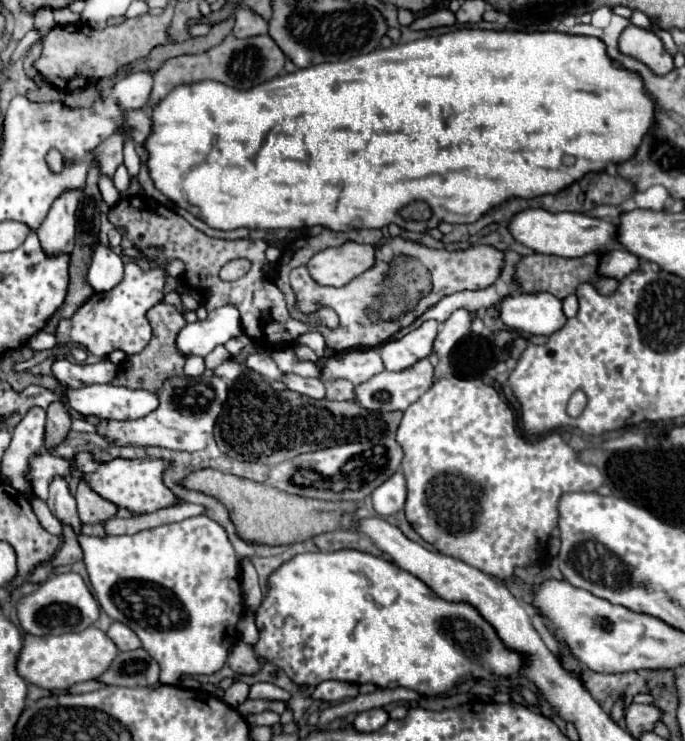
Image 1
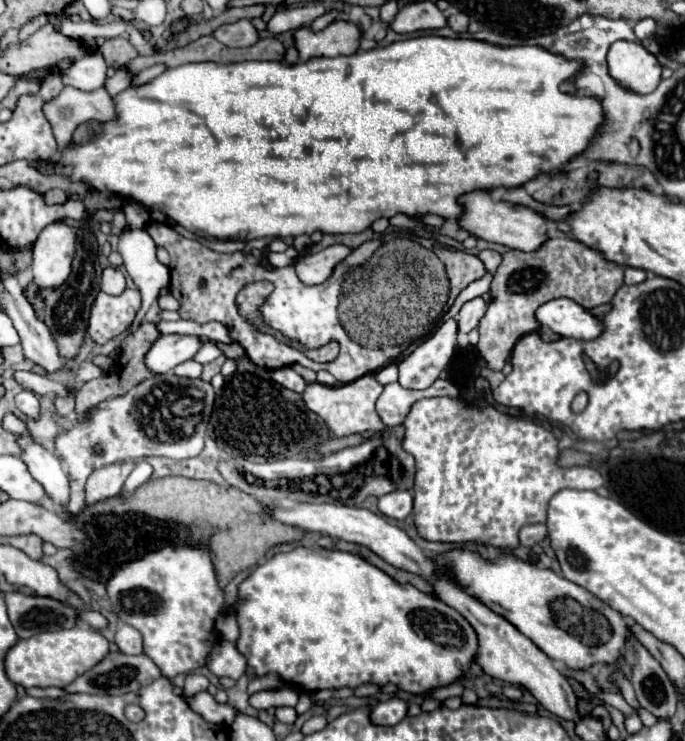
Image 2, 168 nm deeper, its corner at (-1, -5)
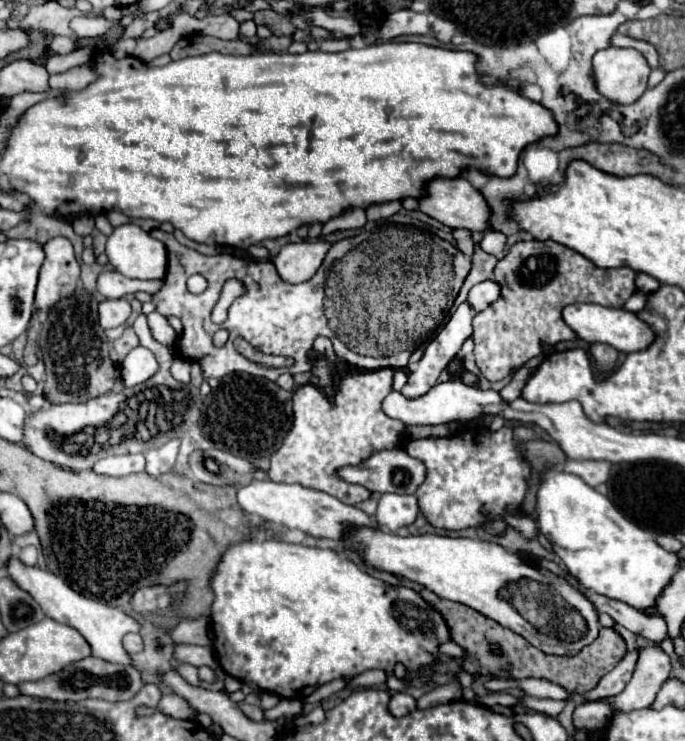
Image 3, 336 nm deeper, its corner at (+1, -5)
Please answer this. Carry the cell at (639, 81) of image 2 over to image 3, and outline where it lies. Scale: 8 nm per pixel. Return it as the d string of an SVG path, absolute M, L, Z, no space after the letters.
M606 47L594 55L598 91L618 105L634 103L648 89L650 65L636 49Z

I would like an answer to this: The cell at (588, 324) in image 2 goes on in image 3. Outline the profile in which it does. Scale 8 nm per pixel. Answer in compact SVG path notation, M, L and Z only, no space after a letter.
M572 303L564 307L562 319L576 333L578 339L588 341L588 343L608 343L614 349L624 351L624 353L646 349L654 341L652 329L644 321L640 321L636 313L630 313L624 309L608 309L594 303Z

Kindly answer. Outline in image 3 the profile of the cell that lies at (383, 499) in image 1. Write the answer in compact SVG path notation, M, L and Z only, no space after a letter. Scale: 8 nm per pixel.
M386 493L380 497L376 521L388 531L396 531L414 523L416 515L418 515L418 503L414 495Z

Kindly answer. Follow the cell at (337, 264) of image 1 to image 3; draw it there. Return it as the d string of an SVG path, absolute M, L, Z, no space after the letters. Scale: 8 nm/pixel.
M330 241L288 243L278 255L272 257L272 263L286 283L304 283L314 277L330 247Z

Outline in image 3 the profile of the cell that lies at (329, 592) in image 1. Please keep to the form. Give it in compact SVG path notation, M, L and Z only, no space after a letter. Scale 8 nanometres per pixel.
M242 541L238 545L228 547L228 551L222 555L222 559L216 567L216 575L212 577L210 585L216 595L212 609L210 609L210 617L212 617L212 631L214 631L214 649L216 649L220 667L228 675L232 675L244 683L254 683L260 689L266 689L266 691L276 693L286 699L304 699L324 683L330 683L334 679L348 681L368 669L382 669L386 675L392 675L392 671L398 663L402 663L406 667L406 671L410 671L410 673L420 671L424 667L432 667L432 665L436 665L436 659L440 655L440 645L452 641L450 629L446 627L446 619L442 619L442 615L438 615L438 611L434 611L434 607L430 607L430 603L426 603L416 591L412 591L408 587L386 585L332 549L304 547L304 545L294 545L294 543L286 543L286 541Z

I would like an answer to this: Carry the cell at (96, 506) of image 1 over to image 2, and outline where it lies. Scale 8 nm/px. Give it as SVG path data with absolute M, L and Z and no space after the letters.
M122 461L122 463L110 463L94 469L86 481L86 501L94 503L104 497L122 493L122 485L134 467L136 463Z

